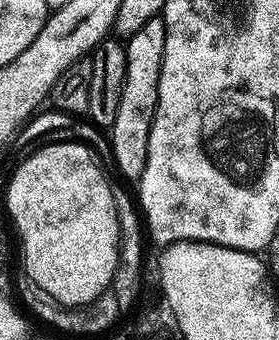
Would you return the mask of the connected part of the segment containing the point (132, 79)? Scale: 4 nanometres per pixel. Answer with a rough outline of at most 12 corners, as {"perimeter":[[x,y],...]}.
{"perimeter":[[160,16],[126,40],[112,160],[139,181],[166,50]]}

